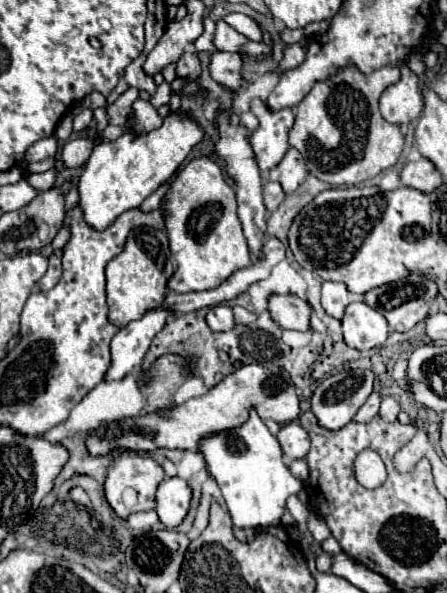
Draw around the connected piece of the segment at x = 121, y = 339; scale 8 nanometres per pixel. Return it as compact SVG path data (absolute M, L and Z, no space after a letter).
M158 307L148 311L142 319L122 327L110 343L112 365L106 373L106 379L128 377L132 369L144 359L144 353L148 351L152 337L156 337L156 333L164 329L168 317L172 317L172 313L168 313L168 309Z

